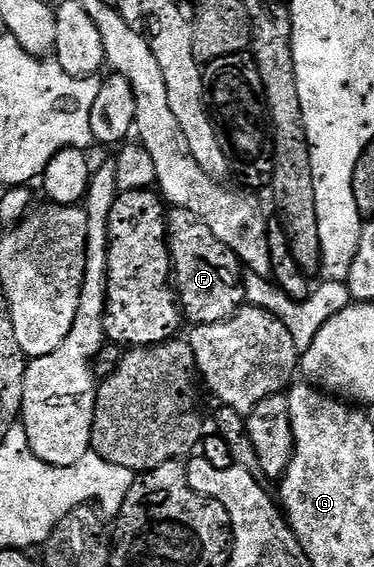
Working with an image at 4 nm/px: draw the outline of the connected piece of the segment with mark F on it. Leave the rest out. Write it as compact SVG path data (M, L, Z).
M173 208L167 216L167 239L169 261L173 263L171 273L175 285L177 302L184 319L190 325L223 322L237 313L246 303L243 268L234 252L230 252L211 230L191 210Z

